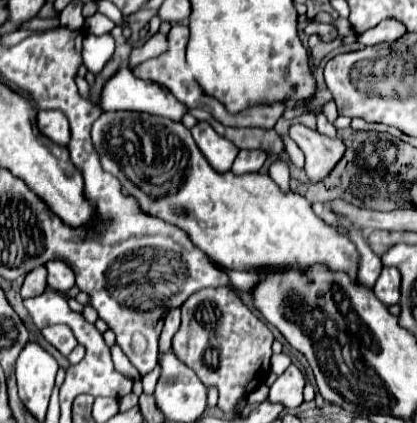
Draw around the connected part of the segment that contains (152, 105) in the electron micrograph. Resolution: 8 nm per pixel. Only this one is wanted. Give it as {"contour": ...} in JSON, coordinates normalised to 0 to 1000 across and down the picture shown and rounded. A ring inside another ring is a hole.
{"contour":[[[288,161],[288,170],[278,170],[249,203],[245,217],[245,255],[249,260],[321,260],[321,265],[350,265],[350,270],[369,270],[369,274],[393,274],[408,279],[417,288],[436,288],[441,270],[451,265],[451,255],[393,203],[360,194],[360,189],[336,189],[326,184],[312,161]]]}

